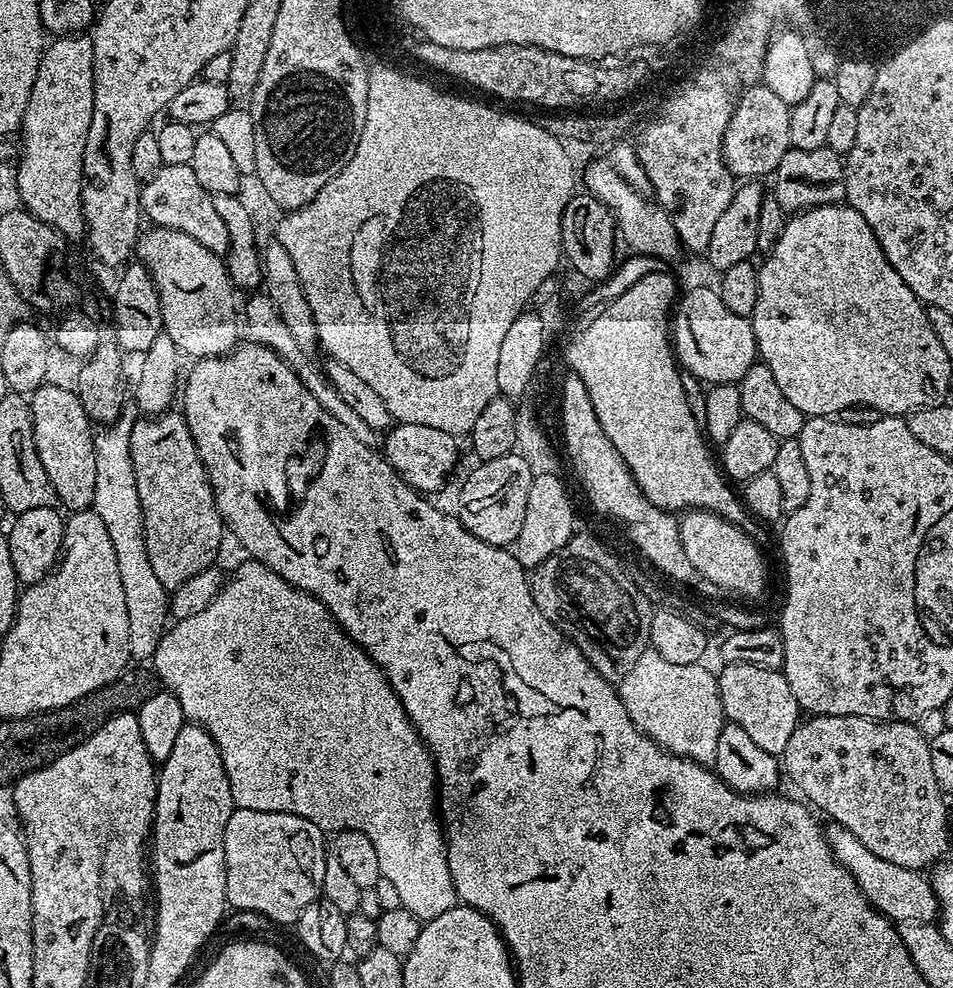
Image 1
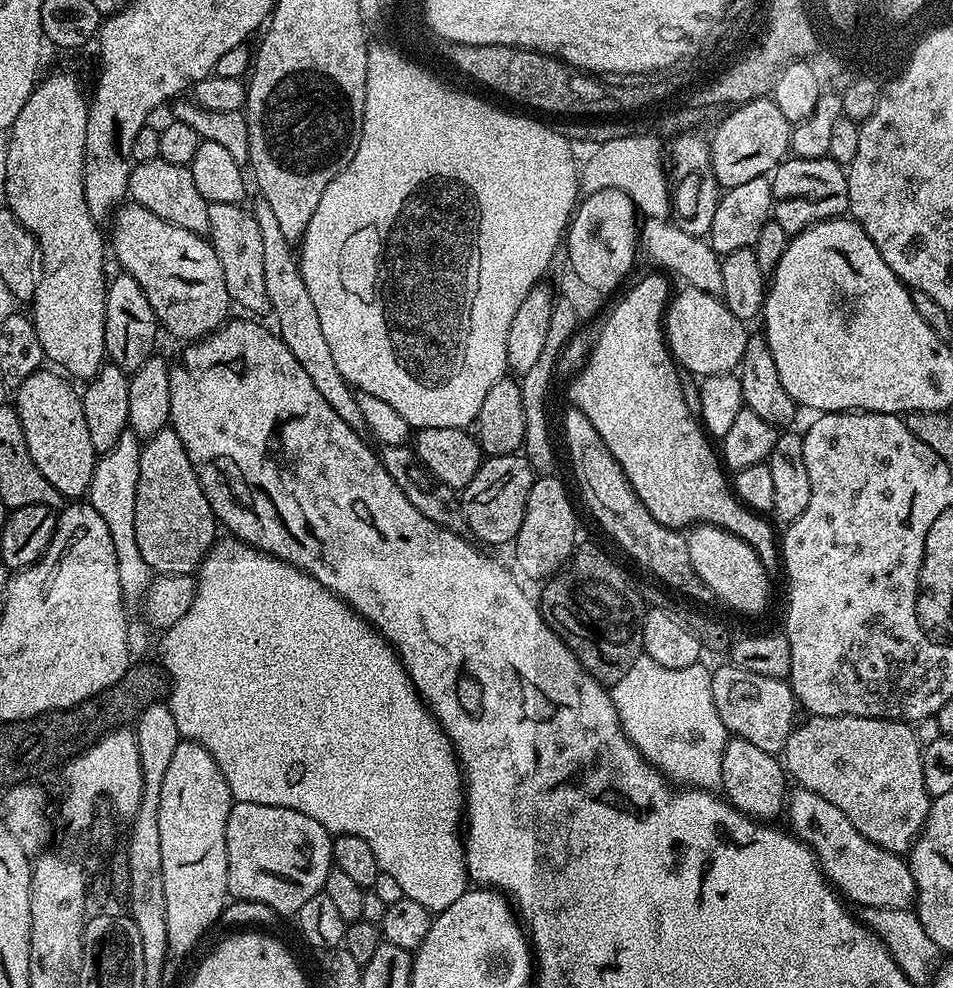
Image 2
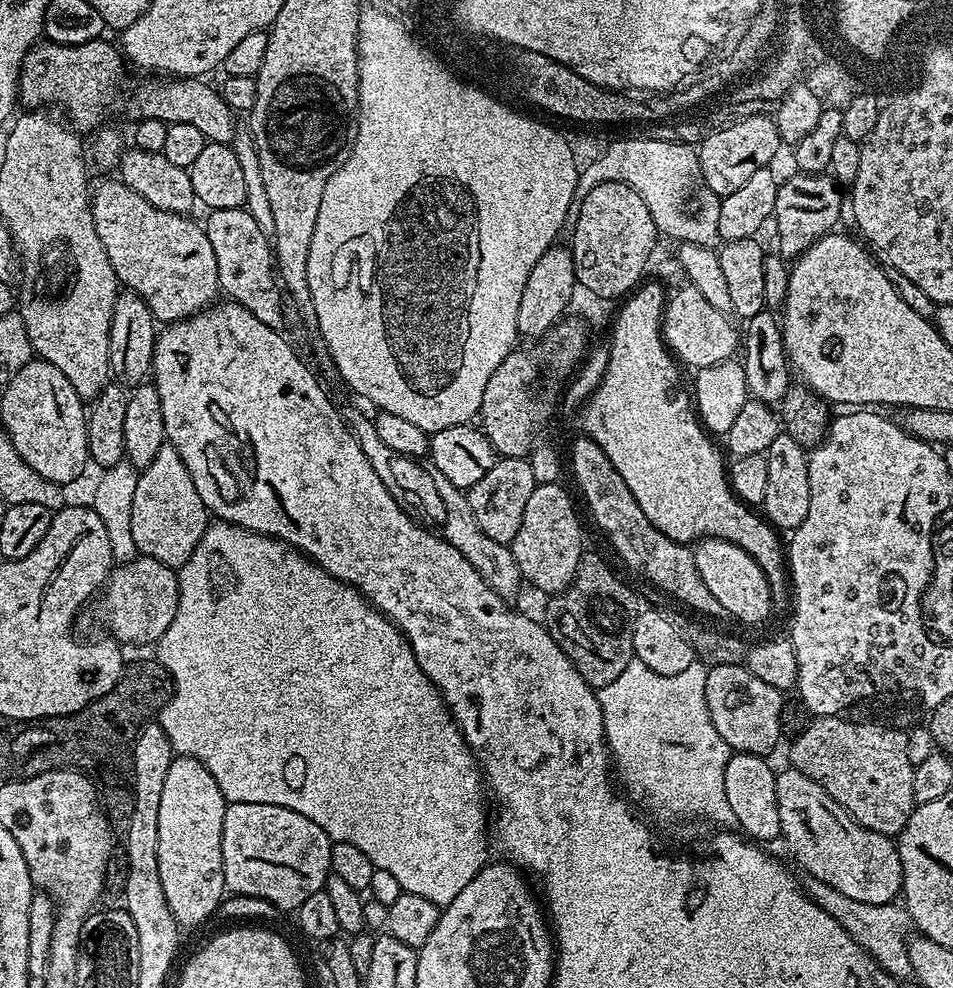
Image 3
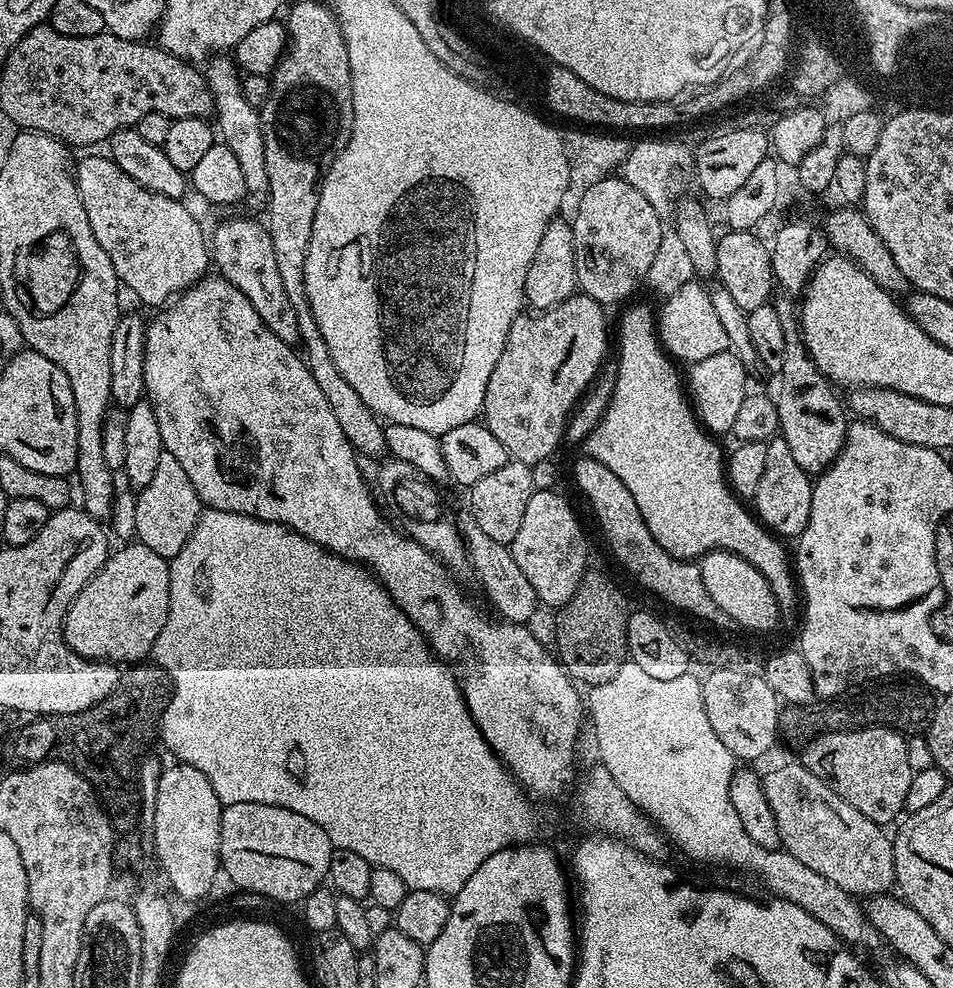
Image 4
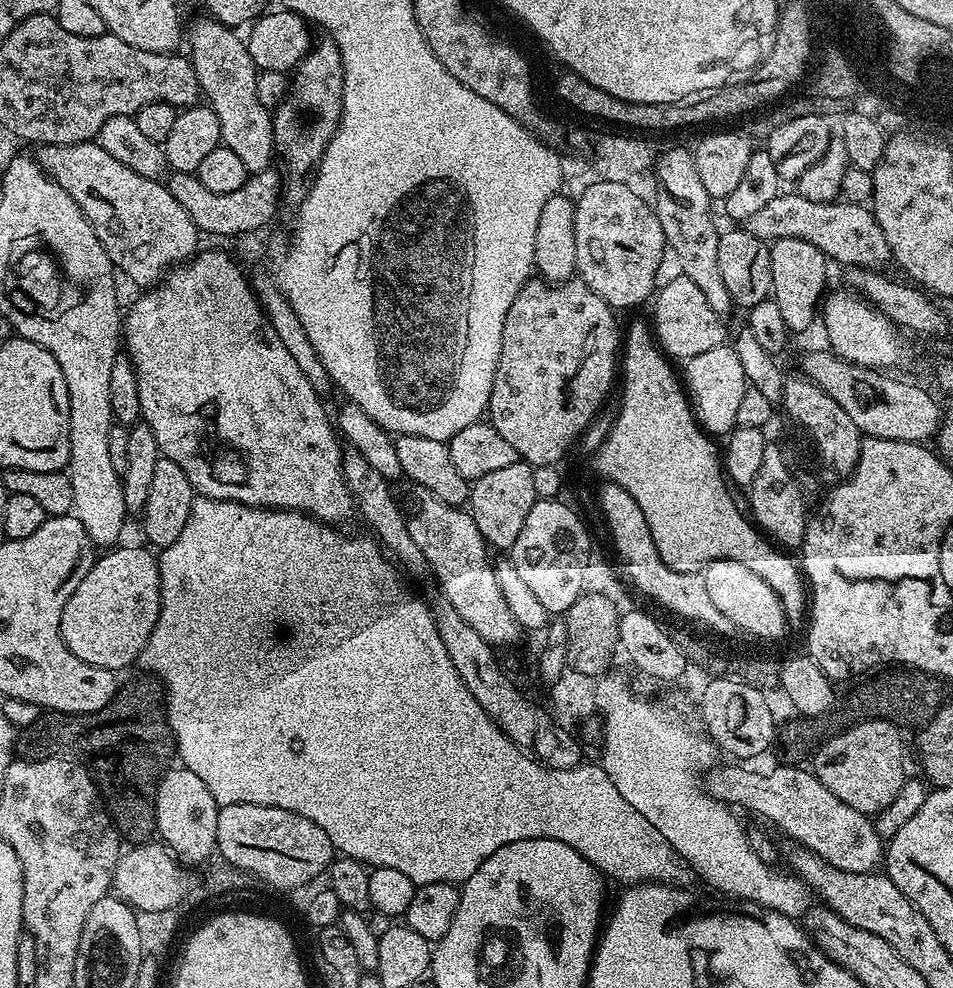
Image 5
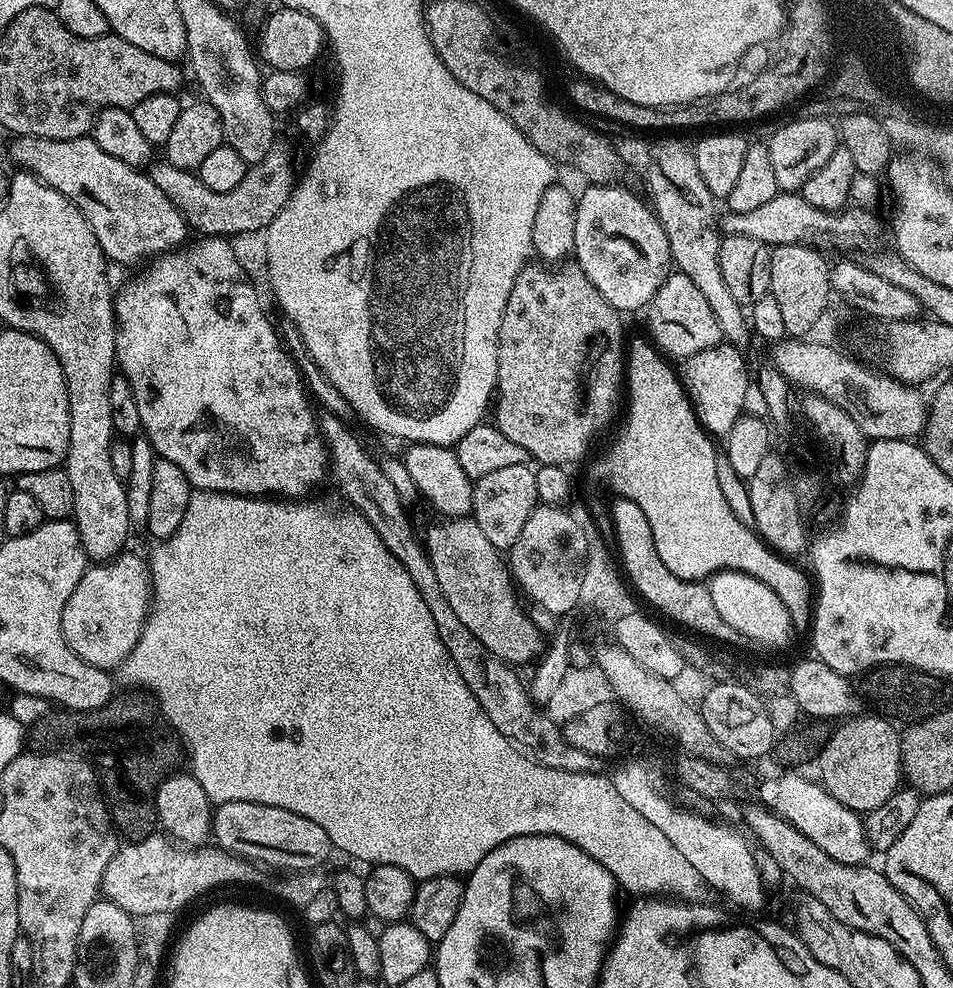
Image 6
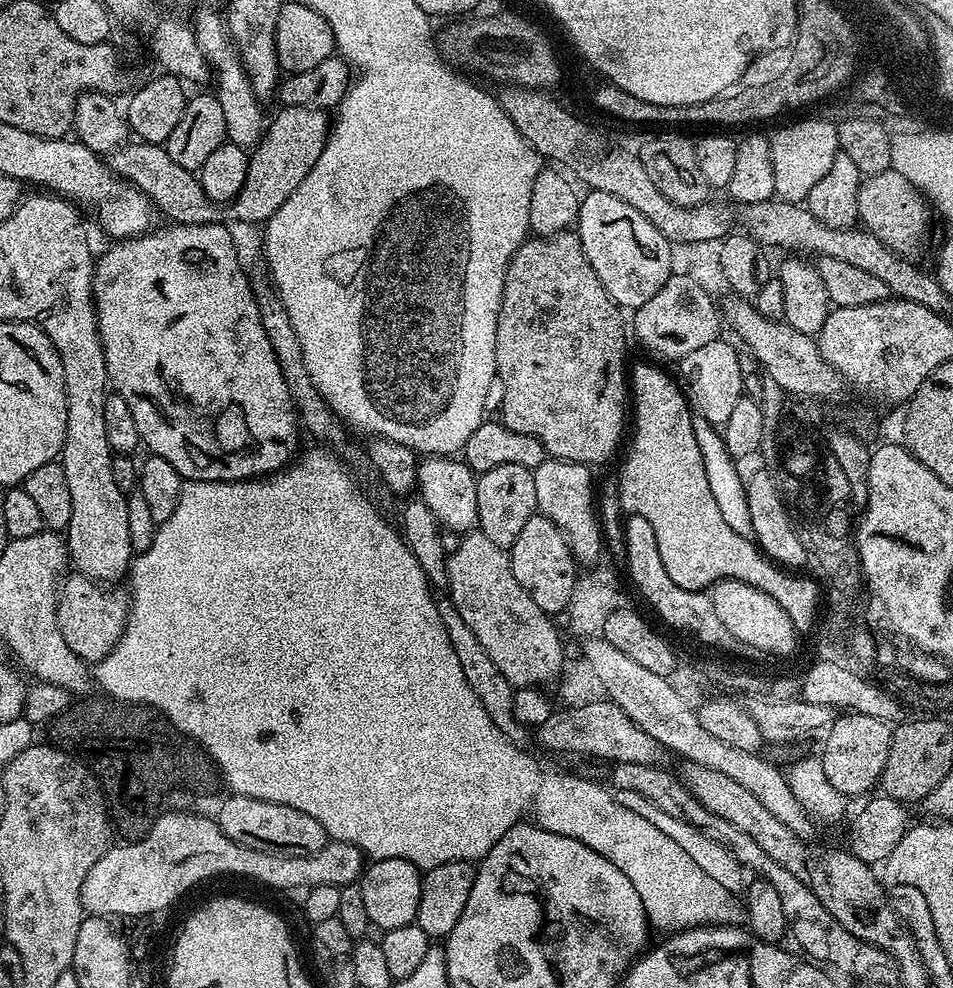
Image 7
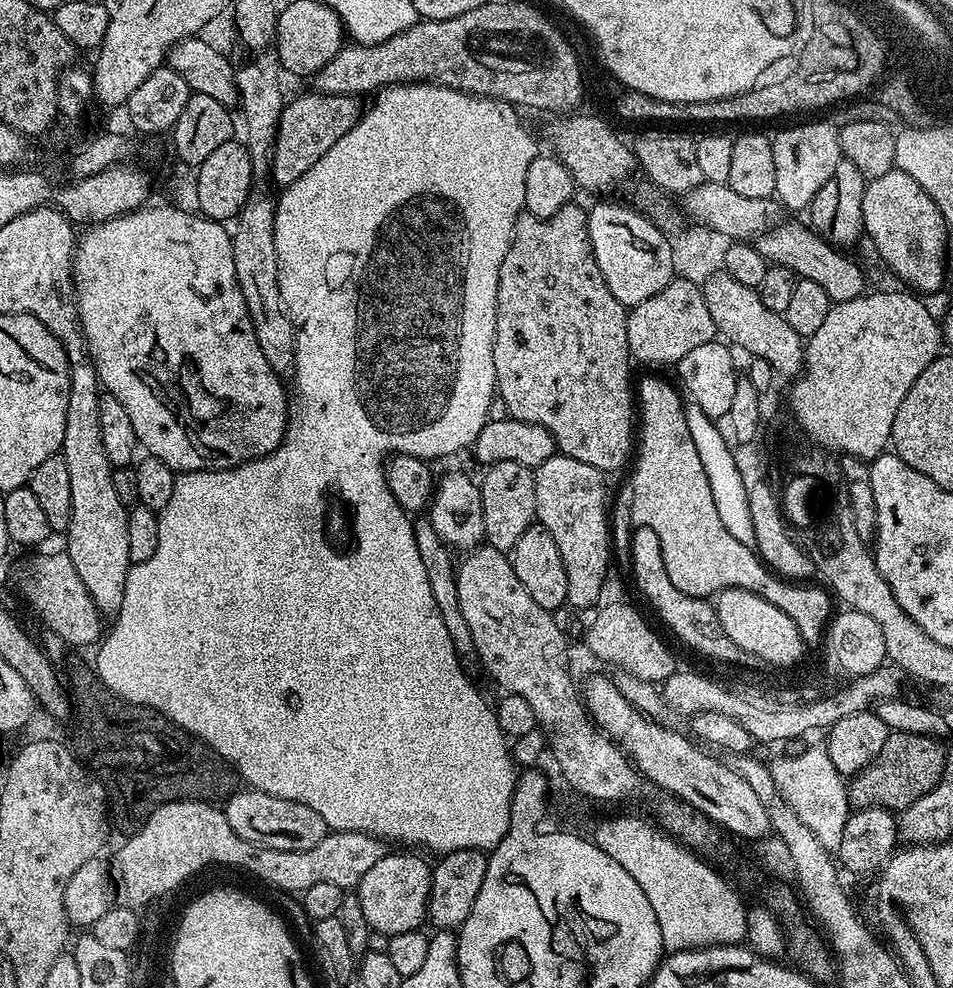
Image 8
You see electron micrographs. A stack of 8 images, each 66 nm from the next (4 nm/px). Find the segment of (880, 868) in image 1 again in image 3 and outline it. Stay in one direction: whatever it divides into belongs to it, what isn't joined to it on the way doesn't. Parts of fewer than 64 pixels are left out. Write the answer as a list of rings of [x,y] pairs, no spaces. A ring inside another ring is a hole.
[[[785,767],[786,770],[776,773],[776,793],[778,794],[778,820],[780,836],[788,843],[792,856],[805,868],[813,880],[820,880],[826,886],[834,886],[841,894],[854,898],[854,902],[870,902],[871,904],[890,904],[901,895],[902,862],[896,849],[897,841],[890,836],[883,836],[869,828],[857,824],[853,816],[814,778],[806,778],[796,768]]]

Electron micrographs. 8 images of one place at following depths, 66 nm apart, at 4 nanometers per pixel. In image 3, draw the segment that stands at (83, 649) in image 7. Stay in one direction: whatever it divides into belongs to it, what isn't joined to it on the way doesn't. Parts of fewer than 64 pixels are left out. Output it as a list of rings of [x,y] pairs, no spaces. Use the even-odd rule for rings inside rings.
[[[137,555],[134,560],[126,560],[113,567],[99,600],[100,616],[113,632],[109,633],[121,645],[152,646],[160,641],[162,634],[166,634],[170,622],[174,622],[174,614],[178,614],[180,578],[177,569],[149,556]]]

